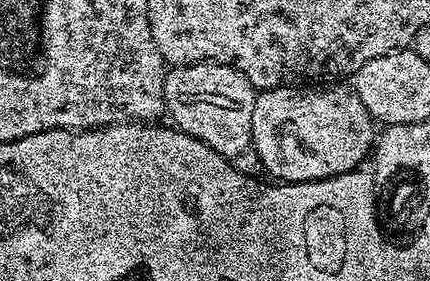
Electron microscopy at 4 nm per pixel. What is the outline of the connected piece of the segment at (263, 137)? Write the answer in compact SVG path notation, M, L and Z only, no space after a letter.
M342 82L321 92L318 86L283 86L259 91L252 106L253 151L258 151L262 164L274 175L273 179L287 184L303 184L309 180L327 180L363 167L376 143L376 121L360 98Z

